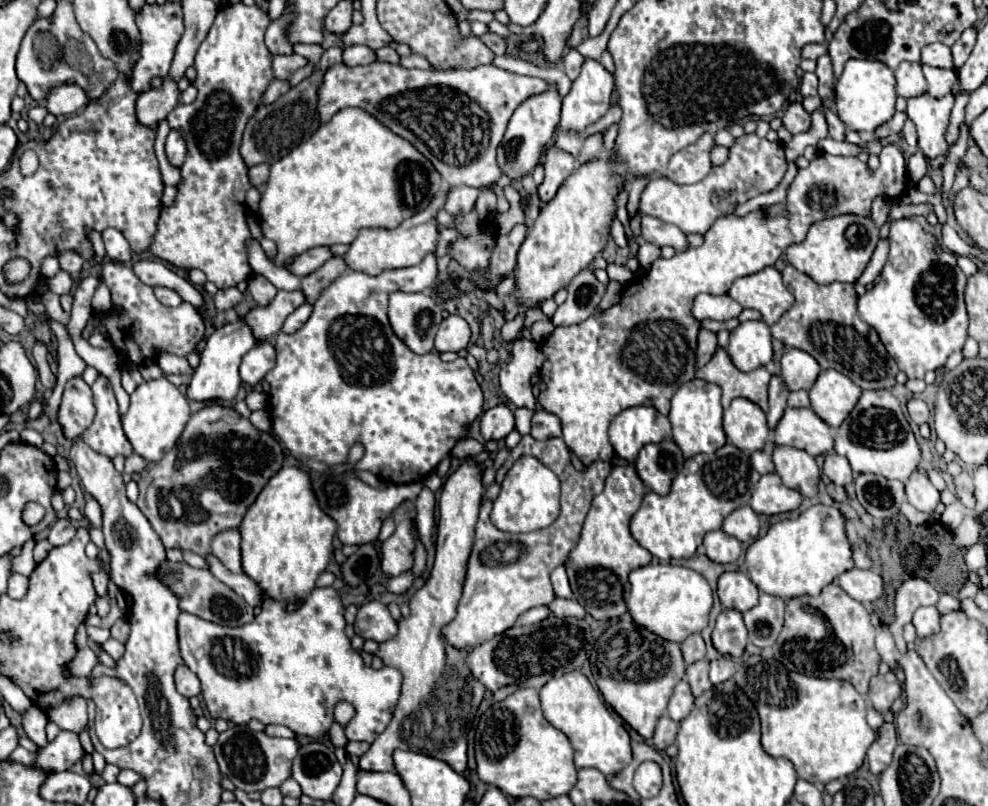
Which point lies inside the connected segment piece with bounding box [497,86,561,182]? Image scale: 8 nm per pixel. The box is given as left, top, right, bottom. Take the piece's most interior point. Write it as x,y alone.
531,127

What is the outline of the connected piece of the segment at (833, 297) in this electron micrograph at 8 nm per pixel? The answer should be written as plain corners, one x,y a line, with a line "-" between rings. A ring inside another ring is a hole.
791,264
783,270
783,284
795,296
795,304
771,326
773,338
781,340
785,346
811,354
821,368
833,368
845,374
863,390
889,390
895,386
899,368
893,358
887,360
885,346
875,338
877,332
857,318
857,292
853,284
831,282
821,286

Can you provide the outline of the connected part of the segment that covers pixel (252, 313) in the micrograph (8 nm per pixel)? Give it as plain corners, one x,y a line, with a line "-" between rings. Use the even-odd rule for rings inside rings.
279,290
277,296
267,306
255,306
243,318
243,322
251,328
257,342
273,340
273,336
281,330
285,318
305,302
301,290
285,292

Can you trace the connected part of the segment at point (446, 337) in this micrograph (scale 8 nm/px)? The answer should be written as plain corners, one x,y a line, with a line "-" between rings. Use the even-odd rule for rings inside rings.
449,316
441,322
435,336
435,348
439,352
459,352
469,344
469,324
459,316

